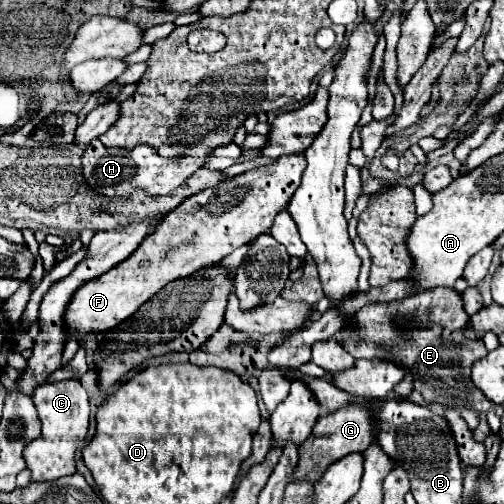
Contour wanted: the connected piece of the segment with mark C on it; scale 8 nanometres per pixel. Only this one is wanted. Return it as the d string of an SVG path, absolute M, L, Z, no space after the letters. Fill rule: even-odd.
M76 379L60 383L44 383L36 387L32 399L34 405L38 407L38 415L42 421L40 437L24 447L24 459L26 467L32 473L32 481L56 481L60 477L76 473L74 453L78 445L86 439L88 419L90 419L90 403L86 389Z

